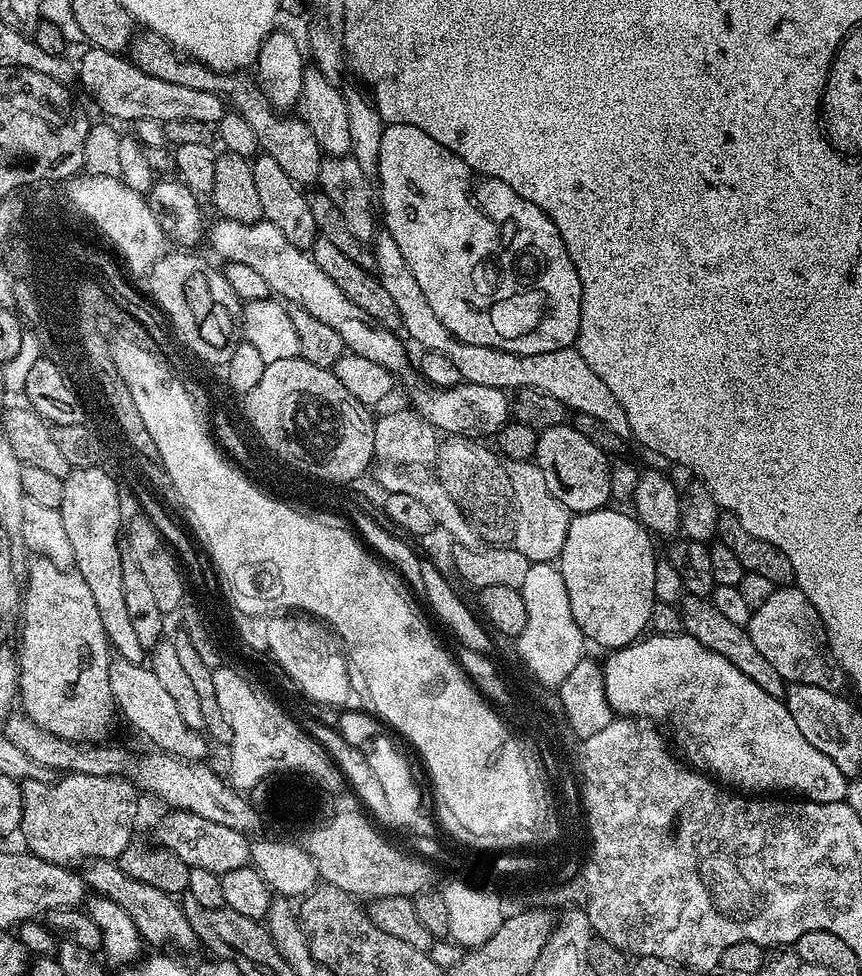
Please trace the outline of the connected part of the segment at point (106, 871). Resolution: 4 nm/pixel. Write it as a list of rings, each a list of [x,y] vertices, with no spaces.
[[[90,860],[83,865],[82,875],[85,885],[93,893],[112,899],[126,910],[133,919],[140,937],[149,945],[172,943],[180,948],[185,944],[188,948],[201,947],[200,939],[194,934],[190,922],[186,922],[186,914],[183,907],[173,897],[166,895],[162,890],[154,890],[154,886],[146,886],[146,882],[138,882],[130,878],[126,870],[122,870],[115,860]]]

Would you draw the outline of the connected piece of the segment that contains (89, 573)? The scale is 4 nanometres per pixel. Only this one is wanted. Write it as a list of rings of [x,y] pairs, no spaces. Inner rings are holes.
[[[103,467],[95,468],[74,468],[66,479],[64,479],[64,489],[62,490],[62,506],[60,517],[62,526],[66,526],[66,534],[70,537],[70,546],[74,549],[74,558],[76,563],[74,571],[79,574],[90,586],[90,595],[98,605],[98,614],[102,618],[102,630],[106,630],[111,651],[117,657],[135,664],[144,664],[146,660],[146,650],[142,646],[141,640],[137,637],[134,626],[130,622],[128,611],[126,611],[126,598],[122,591],[122,570],[124,569],[125,557],[120,557],[120,548],[122,552],[122,520],[120,524],[120,490],[121,485],[117,477],[112,476]]]

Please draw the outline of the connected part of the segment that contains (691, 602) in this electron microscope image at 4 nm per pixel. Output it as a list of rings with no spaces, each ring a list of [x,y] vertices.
[[[685,595],[678,609],[683,631],[687,635],[702,642],[702,646],[706,646],[706,650],[714,650],[714,654],[722,654],[722,658],[726,658],[726,662],[734,662],[734,666],[738,666],[738,670],[742,670],[742,674],[746,674],[754,682],[758,682],[758,686],[762,686],[762,690],[766,690],[766,694],[779,700],[785,699],[786,681],[777,670],[774,670],[773,666],[770,666],[769,659],[764,658],[761,651],[751,642],[747,627],[730,622],[717,606],[712,604],[711,599],[703,596]]]

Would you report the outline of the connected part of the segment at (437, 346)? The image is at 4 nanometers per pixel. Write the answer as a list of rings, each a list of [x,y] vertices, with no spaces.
[[[388,228],[377,229],[372,245],[376,262],[375,273],[382,286],[389,291],[390,298],[394,298],[394,302],[397,303],[403,331],[406,330],[407,334],[422,346],[423,351],[445,354],[446,358],[457,367],[465,383],[491,386],[507,392],[521,388],[544,390],[554,398],[558,398],[569,411],[581,410],[584,415],[596,418],[614,435],[627,439],[632,436],[626,410],[574,346],[541,354],[520,355],[517,352],[498,350],[496,347],[464,343],[452,336],[434,314],[426,294],[415,281],[414,274],[411,273],[410,266],[407,266],[406,258],[398,247],[398,242],[394,241],[394,236],[390,234]]]

